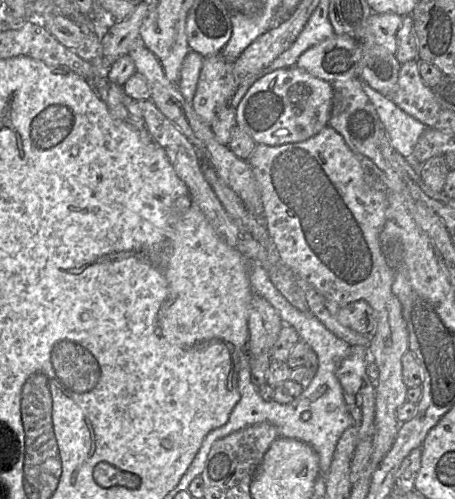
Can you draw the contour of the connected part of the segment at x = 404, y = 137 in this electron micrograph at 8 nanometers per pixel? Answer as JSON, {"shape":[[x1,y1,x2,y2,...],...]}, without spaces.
{"shape":[[362,84,363,91,375,106,392,147,400,153,416,172,422,163,413,157,414,147,427,126,399,108,369,84]]}

